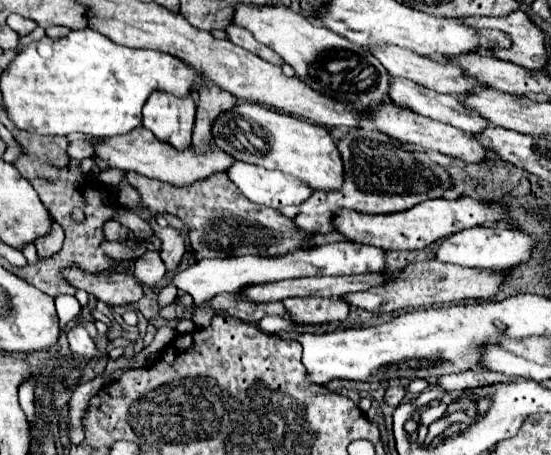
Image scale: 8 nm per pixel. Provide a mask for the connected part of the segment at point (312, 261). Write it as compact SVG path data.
M336 242L336 244L324 244L308 250L296 250L288 256L278 256L278 258L240 256L240 258L226 258L226 260L216 260L216 258L200 260L176 272L172 276L172 284L178 290L188 292L194 298L194 304L200 306L220 292L236 292L246 284L266 284L266 282L276 282L286 278L300 278L300 276L346 276L346 274L382 272L384 260L386 260L384 250L376 246L358 244L358 242Z

